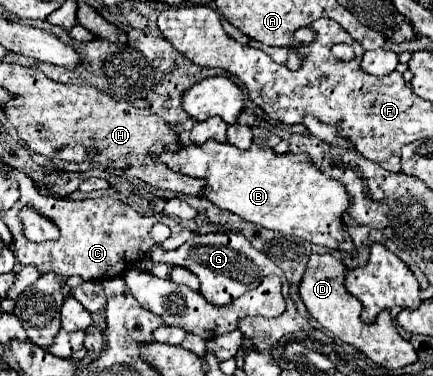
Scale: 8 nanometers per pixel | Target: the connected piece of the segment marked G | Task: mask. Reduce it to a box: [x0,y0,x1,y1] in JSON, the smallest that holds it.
[148,233,282,305]

